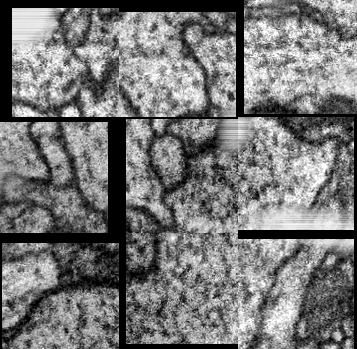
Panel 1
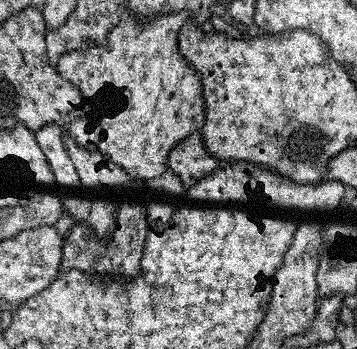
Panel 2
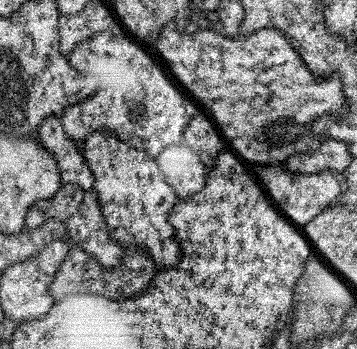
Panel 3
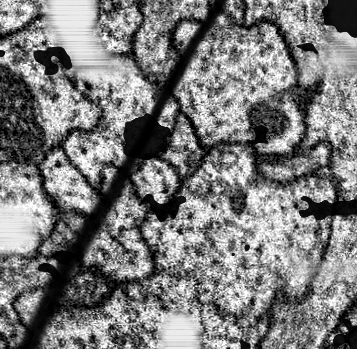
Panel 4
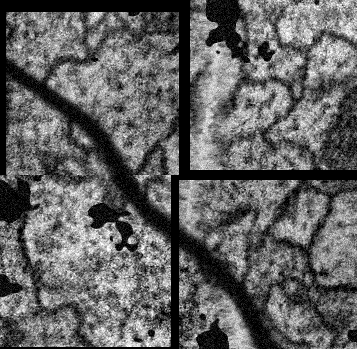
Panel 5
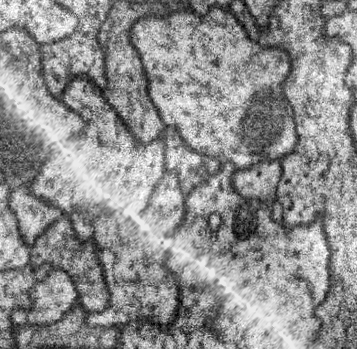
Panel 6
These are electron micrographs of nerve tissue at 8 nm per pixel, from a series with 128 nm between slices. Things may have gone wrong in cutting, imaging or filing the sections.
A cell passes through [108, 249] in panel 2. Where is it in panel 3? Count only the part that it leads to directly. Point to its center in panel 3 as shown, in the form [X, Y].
[80, 275]

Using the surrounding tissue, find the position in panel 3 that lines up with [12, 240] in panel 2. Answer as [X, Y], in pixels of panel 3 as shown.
[16, 256]

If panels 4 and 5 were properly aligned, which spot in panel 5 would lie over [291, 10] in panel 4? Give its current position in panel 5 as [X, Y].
[42, 35]

